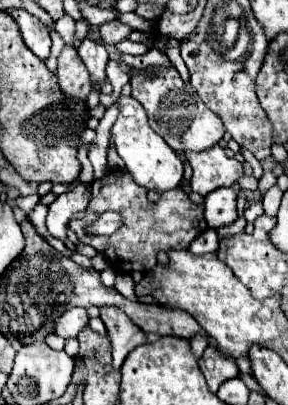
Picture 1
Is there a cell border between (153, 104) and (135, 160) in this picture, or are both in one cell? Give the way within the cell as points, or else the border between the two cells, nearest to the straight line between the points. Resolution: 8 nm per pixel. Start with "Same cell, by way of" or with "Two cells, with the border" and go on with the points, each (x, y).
Two cells, with the border (132, 96), (144, 107), (149, 126), (178, 154)

